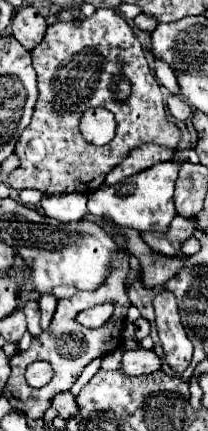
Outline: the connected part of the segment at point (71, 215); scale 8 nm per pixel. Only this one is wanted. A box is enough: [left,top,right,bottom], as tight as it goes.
[45,194,87,224]

